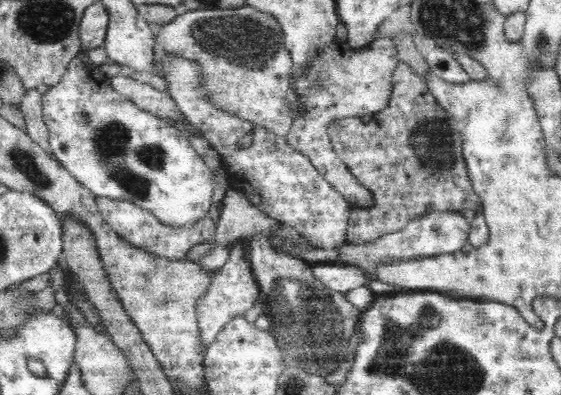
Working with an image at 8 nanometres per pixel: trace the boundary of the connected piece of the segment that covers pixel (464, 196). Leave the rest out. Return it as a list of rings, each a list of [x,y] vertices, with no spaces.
[[[399,62],[394,69],[393,93],[386,109],[373,113],[370,121],[362,121],[361,117],[338,119],[328,129],[328,136],[338,157],[350,168],[358,183],[373,195],[371,206],[352,205],[347,225],[348,244],[366,245],[382,235],[404,229],[410,221],[432,211],[458,211],[467,214],[483,211],[480,196],[476,194],[472,180],[468,178],[462,153],[462,134],[457,128],[456,120],[429,93],[425,82],[408,64]]]

